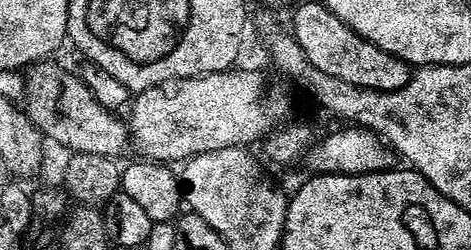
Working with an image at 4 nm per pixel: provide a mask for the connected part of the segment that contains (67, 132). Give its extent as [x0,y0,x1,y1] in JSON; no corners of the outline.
[21,60,129,156]

